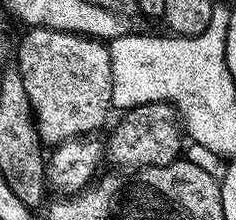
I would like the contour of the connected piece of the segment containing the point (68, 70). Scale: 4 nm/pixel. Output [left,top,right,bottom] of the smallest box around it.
[19,26,113,144]

